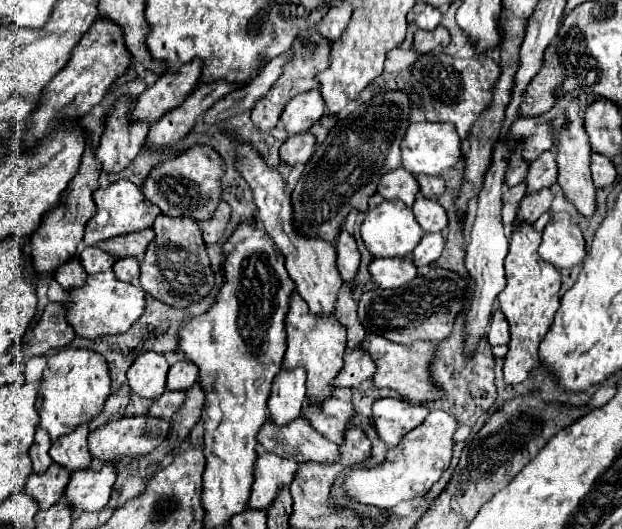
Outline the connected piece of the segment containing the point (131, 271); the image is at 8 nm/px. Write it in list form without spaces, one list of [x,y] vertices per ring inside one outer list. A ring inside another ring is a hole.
[[[122,257],[116,259],[112,271],[116,273],[116,277],[124,283],[130,283],[134,277],[140,275],[140,261],[136,257]]]

